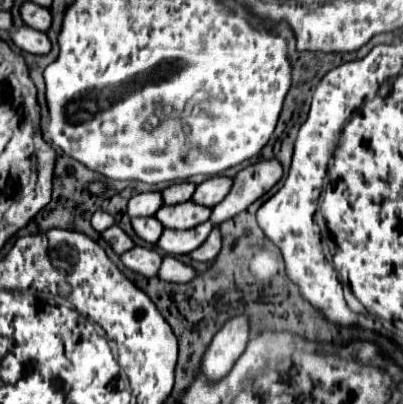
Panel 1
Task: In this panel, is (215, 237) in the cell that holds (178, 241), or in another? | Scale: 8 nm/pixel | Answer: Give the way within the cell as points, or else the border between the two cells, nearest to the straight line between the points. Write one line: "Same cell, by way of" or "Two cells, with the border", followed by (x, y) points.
Two cells, with the border (189, 255), (193, 250), (196, 250), (201, 244), (205, 243), (214, 227)

